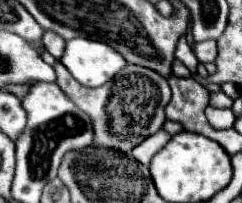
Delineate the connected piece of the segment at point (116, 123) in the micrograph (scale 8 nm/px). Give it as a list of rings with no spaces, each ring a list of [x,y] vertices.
[[[57,63],[53,69],[57,73],[57,85],[61,87],[61,91],[65,91],[65,95],[91,117],[95,147],[129,153],[145,137],[157,133],[163,127],[165,105],[171,99],[171,89],[167,85],[167,79],[157,71],[141,65],[127,65],[125,71],[119,71],[109,83],[97,89],[89,89],[77,83],[61,63]]]

